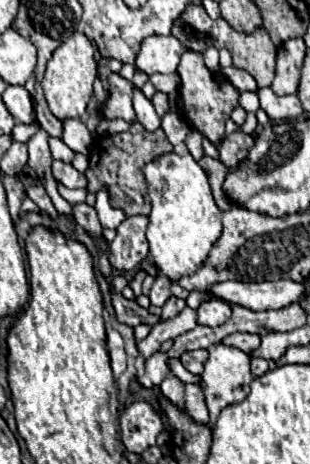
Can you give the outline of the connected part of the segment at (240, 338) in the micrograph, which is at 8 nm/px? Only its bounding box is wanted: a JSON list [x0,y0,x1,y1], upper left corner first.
[222,333,260,353]

